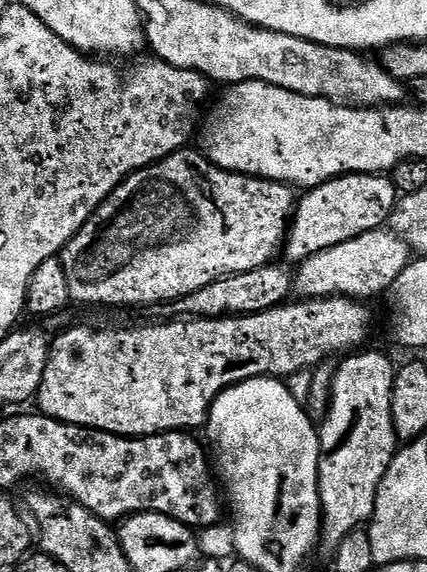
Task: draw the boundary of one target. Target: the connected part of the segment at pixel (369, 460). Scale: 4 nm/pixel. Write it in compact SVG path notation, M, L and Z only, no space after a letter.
M358 351L347 356L333 374L330 387L328 412L320 425L320 452L318 455L318 494L322 500L321 544L327 545L330 551L337 550L338 544L353 529L363 528L374 513L374 504L380 483L392 463L400 442L394 430L392 415L392 395L394 394L393 365L382 353Z

